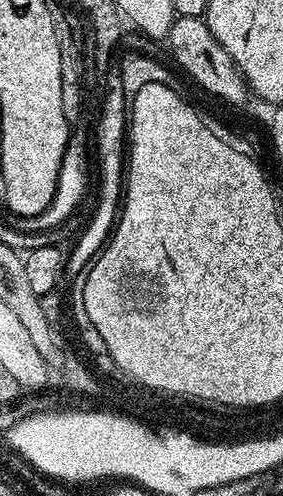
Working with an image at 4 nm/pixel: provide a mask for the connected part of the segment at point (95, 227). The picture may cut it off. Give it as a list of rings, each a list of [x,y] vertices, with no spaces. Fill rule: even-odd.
[[[110,62],[108,72],[105,75],[103,82],[106,85],[105,102],[101,109],[101,115],[97,124],[97,135],[95,139],[95,147],[101,150],[101,200],[95,203],[95,208],[99,211],[96,216],[96,222],[88,222],[85,227],[86,231],[82,233],[81,240],[73,247],[73,256],[69,255],[67,259],[68,270],[73,273],[84,272],[81,263],[87,264],[85,259],[89,262],[93,262],[97,258],[101,248],[97,243],[100,243],[104,248],[106,242],[102,241],[101,235],[109,238],[109,234],[105,232],[105,227],[108,227],[111,231],[114,226],[109,224],[109,215],[119,215],[119,211],[113,208],[113,199],[118,202],[122,202],[123,193],[119,189],[119,181],[117,174],[126,174],[127,171],[127,100],[123,93],[123,77],[121,76],[120,62]]]

